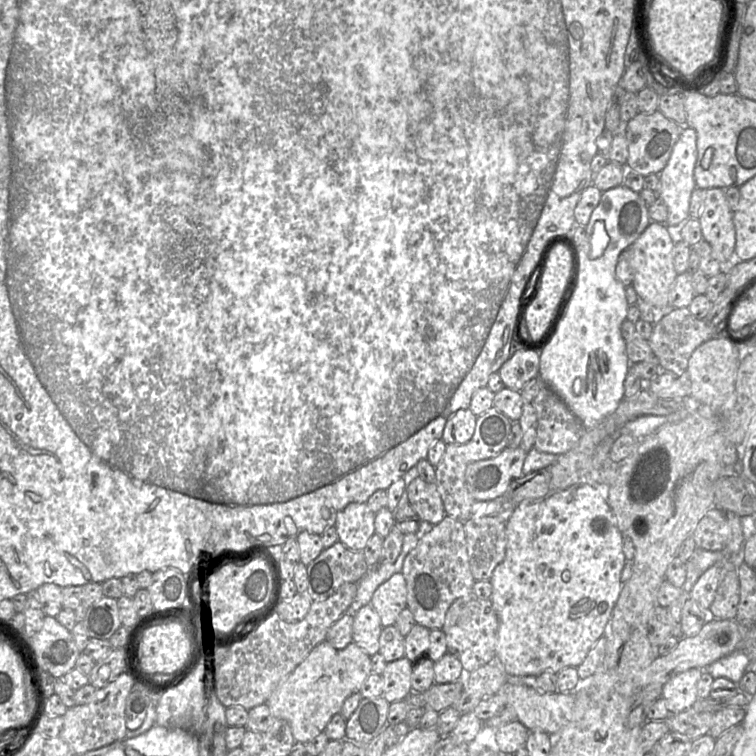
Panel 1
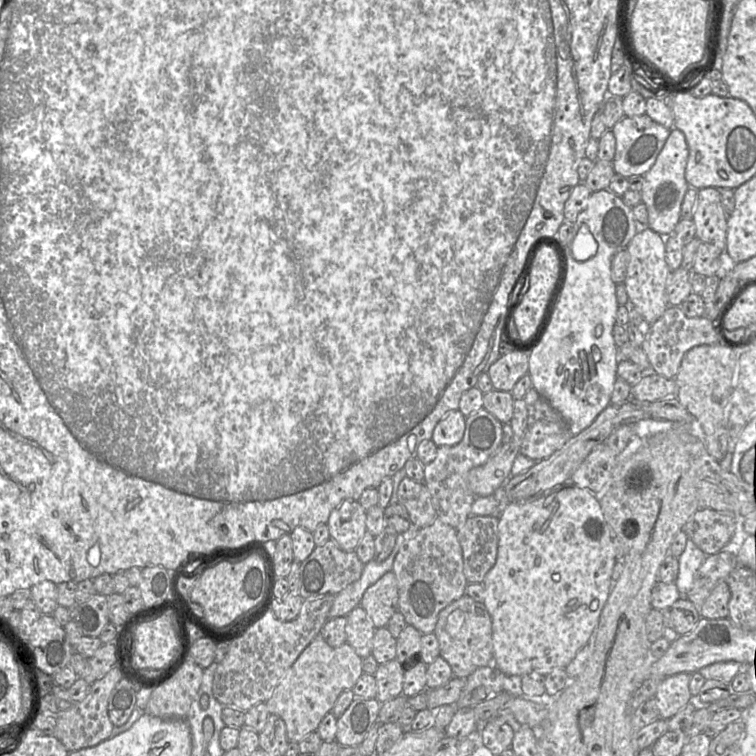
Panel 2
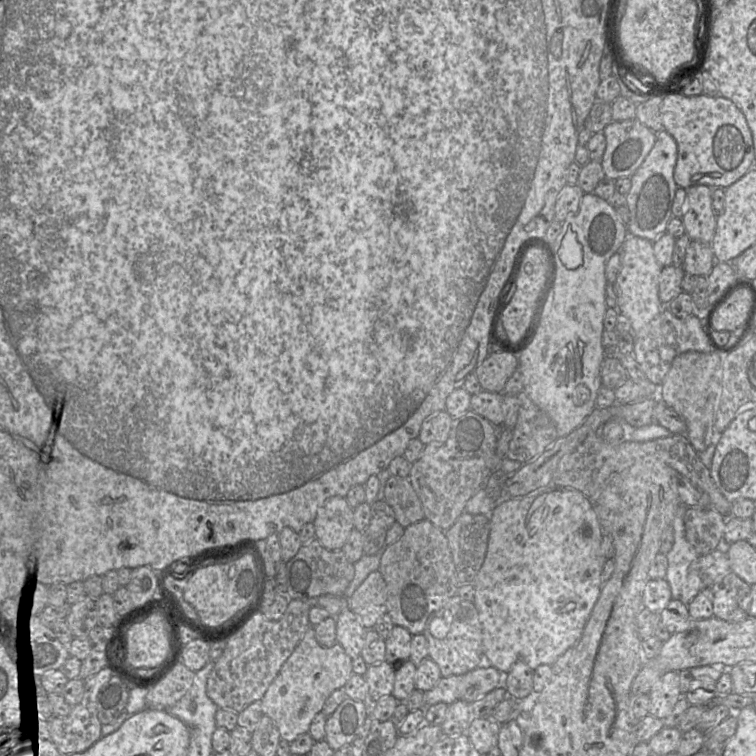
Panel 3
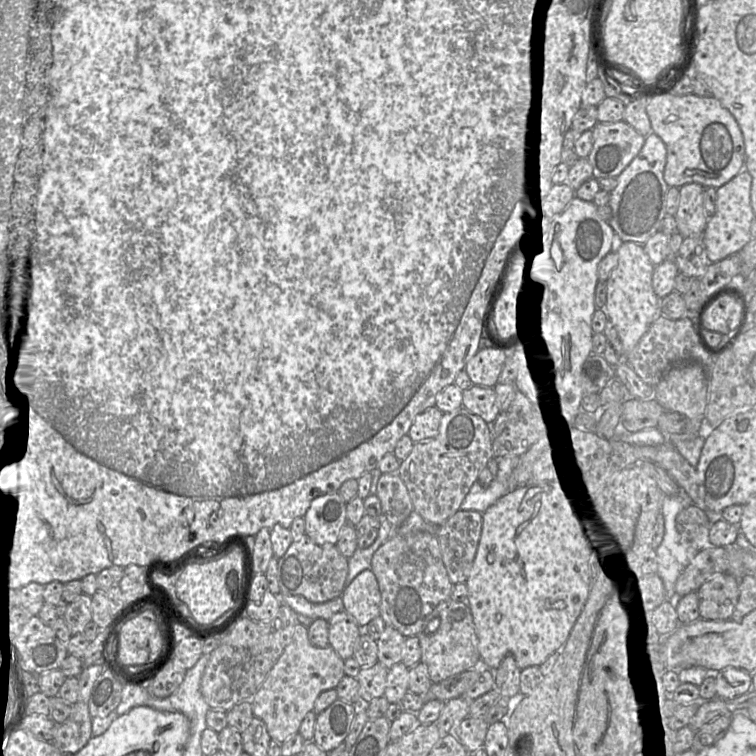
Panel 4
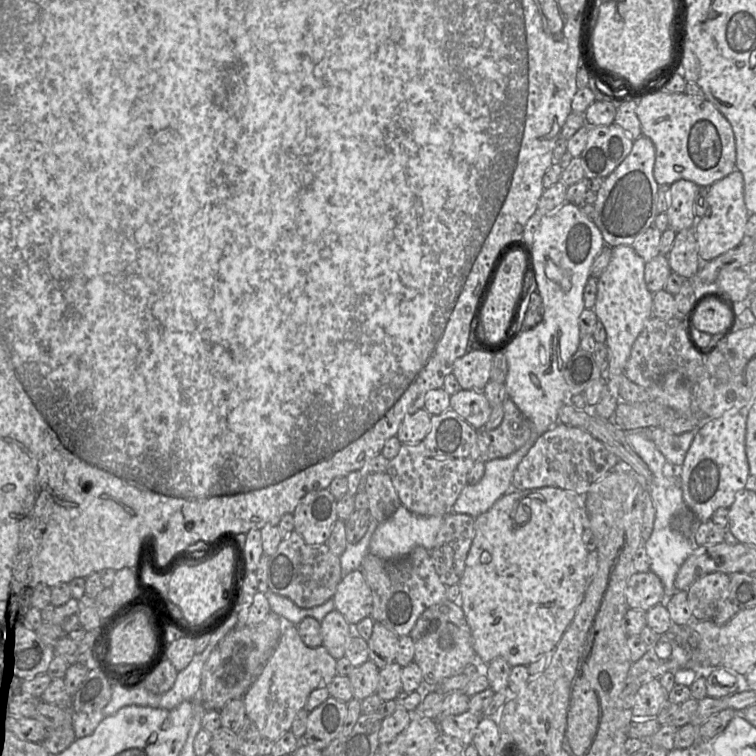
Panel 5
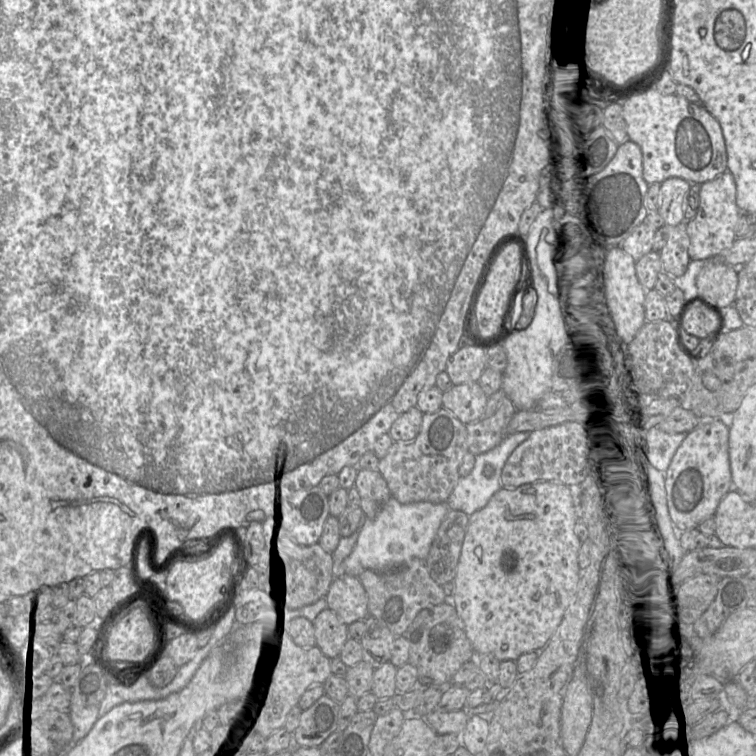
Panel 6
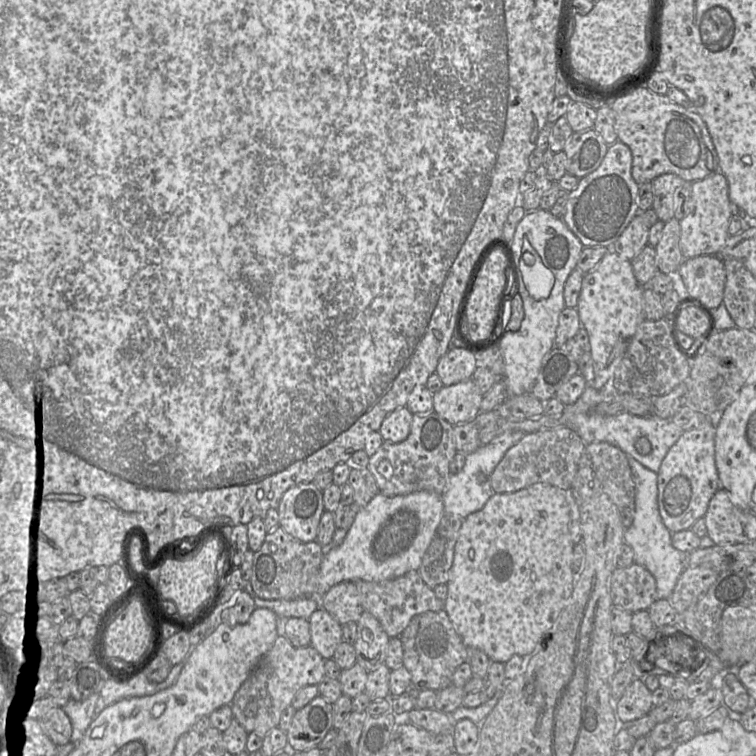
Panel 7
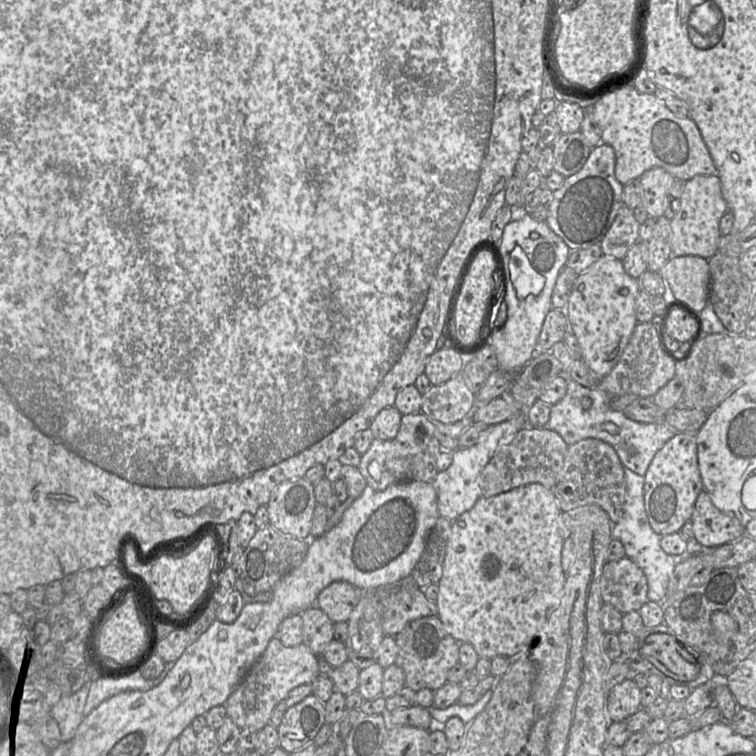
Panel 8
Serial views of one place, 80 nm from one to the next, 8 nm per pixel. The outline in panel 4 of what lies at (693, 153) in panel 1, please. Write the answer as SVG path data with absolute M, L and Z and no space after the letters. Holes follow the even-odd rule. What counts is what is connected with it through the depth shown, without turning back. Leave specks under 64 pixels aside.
M650 134L645 137L645 143L639 154L632 162L623 170L616 178L617 185L609 193L609 201L606 207L599 207L604 210L604 218L613 229L618 242L635 242L644 244L655 233L660 231L661 222L667 215L666 212L666 196L669 186L664 180L663 173L666 164L667 149L662 139Z

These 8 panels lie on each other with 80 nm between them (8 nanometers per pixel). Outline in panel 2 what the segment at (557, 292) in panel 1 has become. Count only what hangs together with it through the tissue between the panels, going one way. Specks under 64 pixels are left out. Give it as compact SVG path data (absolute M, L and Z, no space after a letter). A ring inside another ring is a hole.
M542 246L538 250L522 299L514 308L512 306L506 325L513 330L516 337L531 341L538 334L559 287L563 272L563 262L563 253L558 248Z

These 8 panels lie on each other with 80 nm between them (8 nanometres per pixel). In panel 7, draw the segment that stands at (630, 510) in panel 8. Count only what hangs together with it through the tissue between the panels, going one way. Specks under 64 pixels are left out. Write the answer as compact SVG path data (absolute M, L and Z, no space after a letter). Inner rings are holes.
M628 456L636 495L633 523L624 532L624 542L634 551L634 560L647 569L656 581L656 600L668 599L683 572L687 554L673 547L672 533L663 524L658 510L657 472L654 472L632 456Z

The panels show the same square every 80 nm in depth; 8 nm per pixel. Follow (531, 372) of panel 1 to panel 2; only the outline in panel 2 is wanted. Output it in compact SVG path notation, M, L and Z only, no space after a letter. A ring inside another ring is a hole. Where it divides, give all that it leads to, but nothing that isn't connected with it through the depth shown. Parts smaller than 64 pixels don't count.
M508 350L486 371L495 390L511 392L517 381L528 374L530 351Z

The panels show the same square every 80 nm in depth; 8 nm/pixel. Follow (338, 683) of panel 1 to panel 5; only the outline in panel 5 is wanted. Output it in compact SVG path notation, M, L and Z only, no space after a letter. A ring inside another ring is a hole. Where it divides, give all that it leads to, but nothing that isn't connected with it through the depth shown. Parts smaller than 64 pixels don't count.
M285 624L276 649L260 675L242 698L245 705L246 716L255 723L263 738L276 741L283 734L291 730L296 715L305 709L311 692L318 688L327 687L336 675L336 659L330 655L328 650L322 645L318 647L308 647L301 639L297 625Z

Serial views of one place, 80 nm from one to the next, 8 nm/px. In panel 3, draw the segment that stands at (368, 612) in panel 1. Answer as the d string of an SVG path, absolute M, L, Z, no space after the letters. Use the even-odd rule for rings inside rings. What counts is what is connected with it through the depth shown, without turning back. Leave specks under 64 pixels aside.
M347 607L336 617L337 622L337 643L345 650L352 659L360 656L366 629L359 618Z

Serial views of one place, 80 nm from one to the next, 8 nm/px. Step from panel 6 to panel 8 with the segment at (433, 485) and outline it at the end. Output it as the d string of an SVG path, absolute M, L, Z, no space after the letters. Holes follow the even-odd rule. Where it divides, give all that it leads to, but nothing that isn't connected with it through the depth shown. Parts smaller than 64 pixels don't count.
M422 413L403 415L399 431L394 439L374 439L367 452L361 455L358 469L366 479L367 486L375 491L382 491L395 483L403 481L417 480L432 483L439 473L437 468L437 457L440 452L447 451L442 450L439 440L435 436L435 431L435 423Z

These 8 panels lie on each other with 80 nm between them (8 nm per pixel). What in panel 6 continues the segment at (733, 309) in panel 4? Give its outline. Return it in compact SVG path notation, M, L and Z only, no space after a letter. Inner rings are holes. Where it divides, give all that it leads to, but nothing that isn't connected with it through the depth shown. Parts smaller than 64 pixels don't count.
M709 301L693 303L682 319L683 329L701 339L720 332L722 318L720 309Z

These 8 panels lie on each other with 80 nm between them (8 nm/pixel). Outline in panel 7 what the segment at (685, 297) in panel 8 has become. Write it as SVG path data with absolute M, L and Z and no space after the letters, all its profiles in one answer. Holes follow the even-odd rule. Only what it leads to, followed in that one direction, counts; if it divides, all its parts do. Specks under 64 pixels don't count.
M698 256L685 259L677 270L686 290L709 309L723 304L726 271L719 256Z

